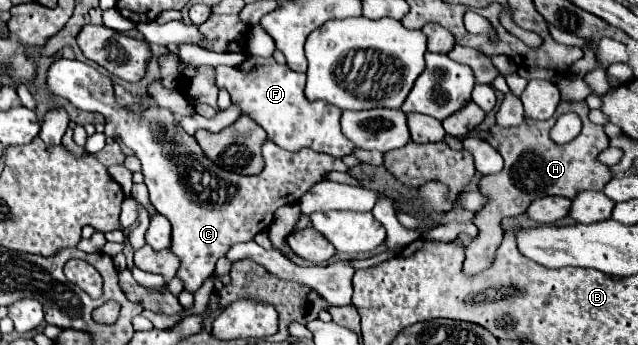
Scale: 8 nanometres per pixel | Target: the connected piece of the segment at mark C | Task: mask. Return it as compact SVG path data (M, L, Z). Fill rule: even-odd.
M57 59L47 73L47 83L55 95L69 99L75 107L89 113L99 113L105 119L105 136L119 139L137 155L137 159L141 161L141 173L145 177L145 185L149 189L149 199L153 207L161 215L165 215L173 225L171 251L181 259L177 277L183 279L185 289L191 293L195 293L203 285L203 281L211 277L217 259L223 257L231 245L239 241L251 241L257 233L265 231L271 225L273 215L279 207L299 203L299 199L313 185L325 181L331 171L349 171L349 167L341 159L335 159L331 155L321 155L309 149L291 153L277 147L273 141L265 141L265 169L259 175L225 175L225 179L237 179L237 195L233 195L233 199L229 199L225 207L193 203L193 199L185 195L185 185L180 182L174 160L190 153L212 176L221 170L221 167L205 156L194 136L190 136L179 127L179 119L172 112L161 107L149 107L141 115L137 115L133 109L121 107L115 101L111 77L81 61ZM176 148L180 148L181 151L178 156L173 152Z

